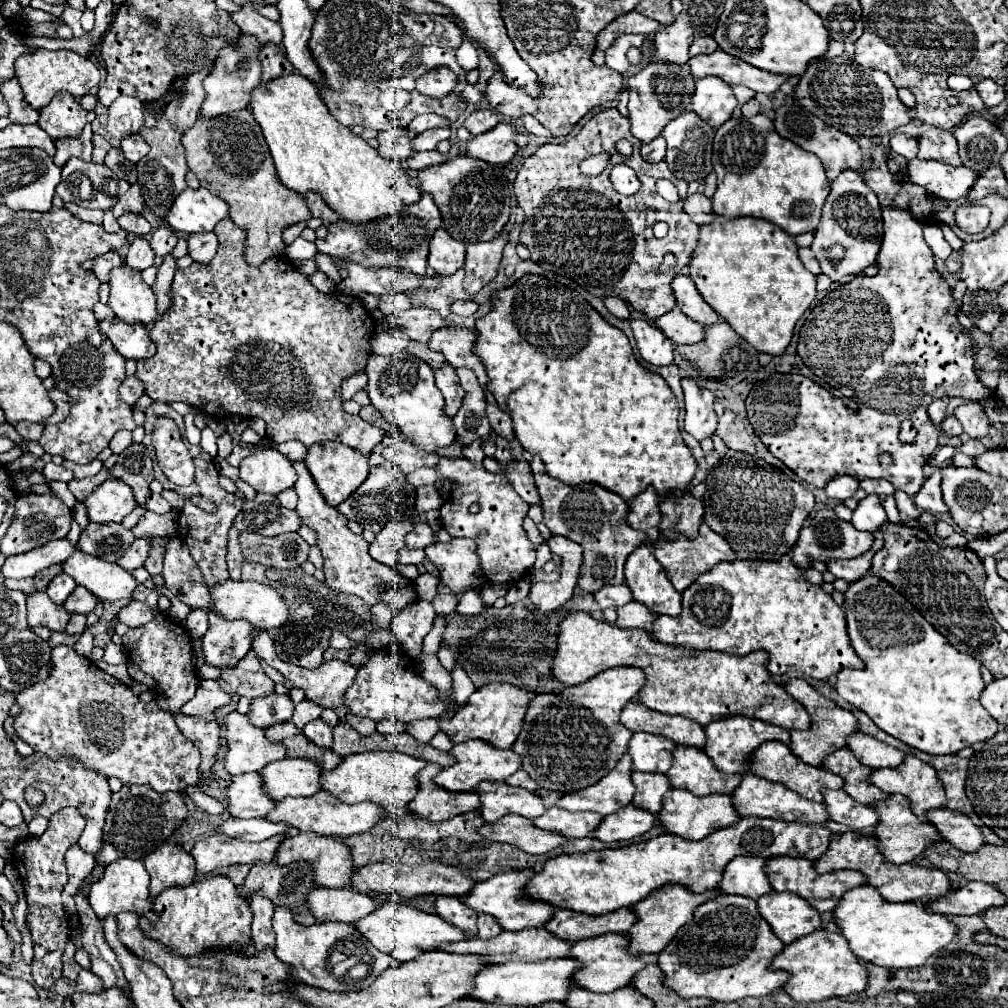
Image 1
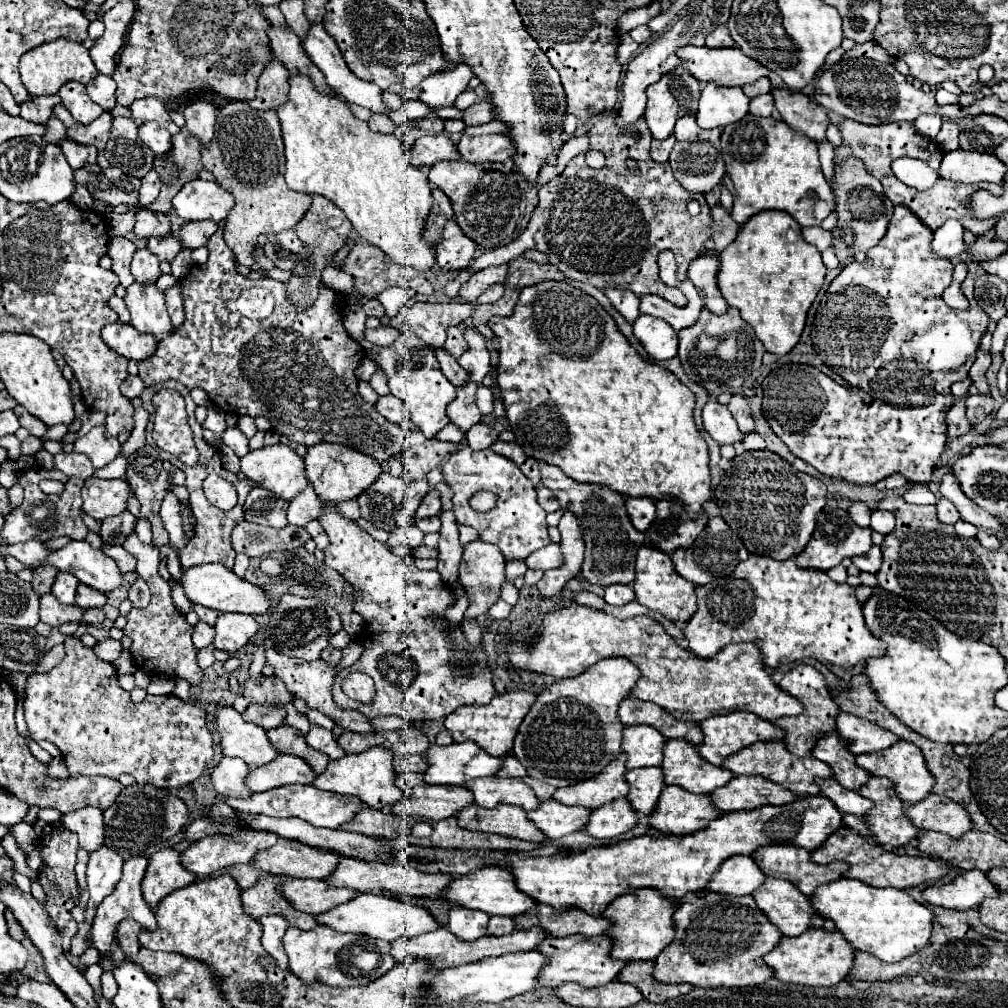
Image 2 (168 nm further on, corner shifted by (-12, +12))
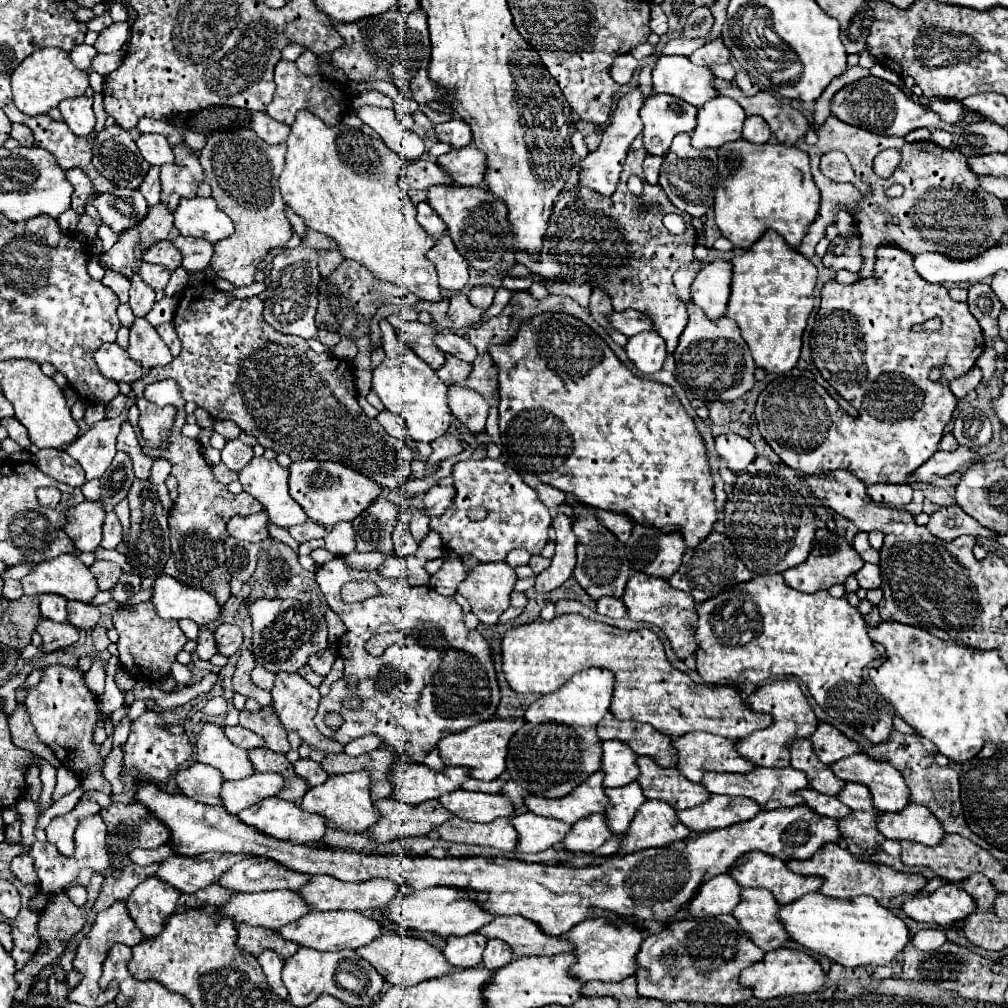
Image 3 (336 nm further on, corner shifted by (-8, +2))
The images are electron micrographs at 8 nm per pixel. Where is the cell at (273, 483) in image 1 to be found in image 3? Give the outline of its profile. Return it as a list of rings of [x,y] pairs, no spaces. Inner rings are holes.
[[[253,458],[241,472],[239,472],[239,482],[243,484],[243,490],[255,496],[263,506],[265,512],[269,514],[269,520],[281,528],[291,528],[297,524],[303,524],[307,520],[307,514],[303,514],[303,508],[291,498],[289,486],[287,486],[287,468],[279,466],[277,460],[267,460],[267,458]]]

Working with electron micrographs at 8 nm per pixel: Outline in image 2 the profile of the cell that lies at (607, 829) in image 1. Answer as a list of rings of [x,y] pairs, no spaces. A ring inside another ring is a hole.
[[[627,798],[615,800],[603,808],[595,808],[585,830],[595,838],[617,838],[637,824],[637,812]]]

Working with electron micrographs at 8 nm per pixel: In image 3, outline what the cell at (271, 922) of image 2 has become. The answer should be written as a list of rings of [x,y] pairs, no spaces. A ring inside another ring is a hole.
[[[261,954],[259,956],[259,964],[267,976],[267,984],[271,986],[271,990],[281,998],[281,1000],[289,1000],[287,988],[281,982],[281,970],[283,970],[283,960],[277,954]]]

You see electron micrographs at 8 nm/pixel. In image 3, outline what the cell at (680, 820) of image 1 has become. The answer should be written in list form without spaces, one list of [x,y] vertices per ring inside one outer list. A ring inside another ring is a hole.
[[[645,800],[631,820],[619,852],[633,854],[643,848],[667,846],[675,840],[683,840],[687,834],[689,830],[675,818],[675,810],[671,810],[671,806],[665,802]]]

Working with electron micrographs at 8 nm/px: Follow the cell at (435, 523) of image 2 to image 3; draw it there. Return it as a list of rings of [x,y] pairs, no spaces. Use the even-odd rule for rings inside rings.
[[[411,508],[409,514],[411,514],[409,526],[411,526],[413,538],[415,538],[415,540],[423,540],[425,534],[429,532],[429,518],[427,518],[421,510],[415,510],[415,508]]]

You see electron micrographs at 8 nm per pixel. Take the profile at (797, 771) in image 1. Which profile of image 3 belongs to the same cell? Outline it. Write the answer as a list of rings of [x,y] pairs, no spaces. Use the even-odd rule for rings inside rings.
[[[753,768],[747,774],[719,774],[719,772],[707,772],[701,780],[701,784],[711,794],[725,794],[725,796],[745,796],[755,800],[763,810],[777,810],[777,808],[791,808],[803,804],[803,798],[799,798],[799,790],[807,788],[807,776],[793,768]]]

